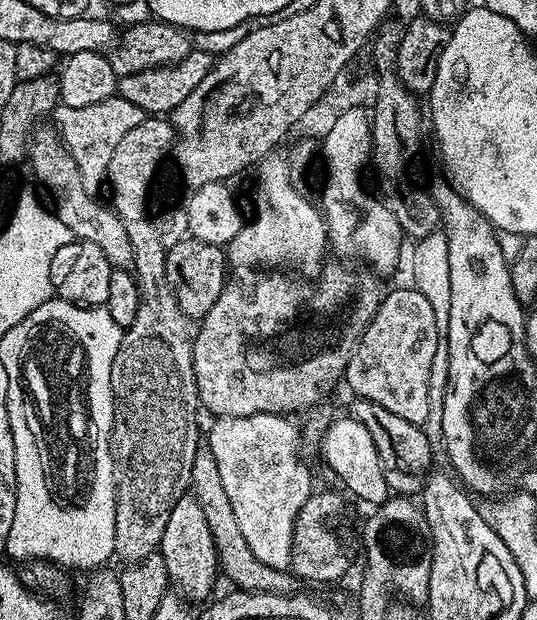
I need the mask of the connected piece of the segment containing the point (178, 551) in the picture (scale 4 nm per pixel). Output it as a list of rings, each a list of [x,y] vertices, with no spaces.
[[[191,492],[184,493],[178,503],[170,511],[170,519],[166,522],[166,531],[162,531],[162,539],[158,550],[164,556],[169,582],[175,592],[189,602],[195,603],[203,597],[213,596],[212,588],[218,578],[218,562],[214,535],[210,535],[210,526],[206,524],[206,514],[198,504],[198,499]]]

